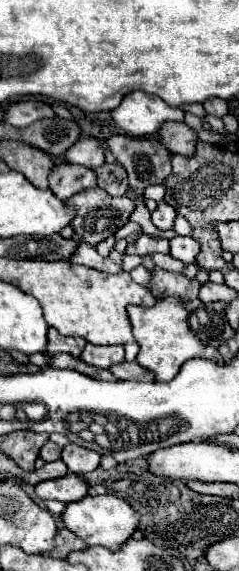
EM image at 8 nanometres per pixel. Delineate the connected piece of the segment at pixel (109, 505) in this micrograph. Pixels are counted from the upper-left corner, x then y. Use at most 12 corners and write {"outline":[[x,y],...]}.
{"outline":[[114,495],[66,505],[66,529],[116,551],[138,513]]}

